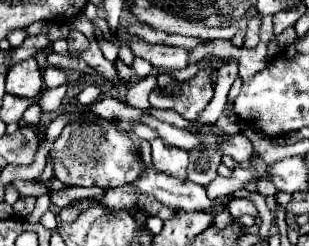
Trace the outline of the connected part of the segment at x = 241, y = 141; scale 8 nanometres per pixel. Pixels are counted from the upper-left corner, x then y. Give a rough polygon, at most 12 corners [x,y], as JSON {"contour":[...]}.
{"contour":[[234,134],[218,142],[224,156],[248,162],[252,144],[244,134]]}

